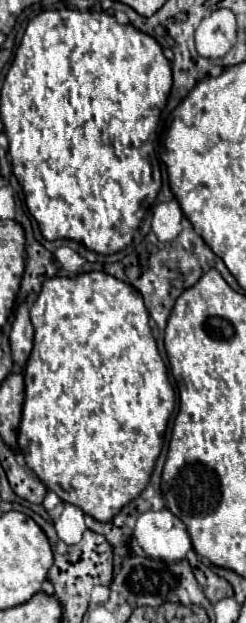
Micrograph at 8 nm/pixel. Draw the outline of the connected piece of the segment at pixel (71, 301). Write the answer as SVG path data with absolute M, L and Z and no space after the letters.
M103 271L81 273L77 277L53 277L45 281L35 305L31 307L31 323L35 327L35 347L25 367L25 405L23 405L23 419L19 427L19 451L23 453L27 465L47 485L47 489L55 491L61 497L61 501L81 507L87 515L95 517L97 521L111 521L121 511L123 505L137 499L141 491L147 487L155 461L163 447L163 433L167 429L167 421L175 407L175 391L167 379L167 367L151 335L149 313L145 309L143 297L135 287Z

